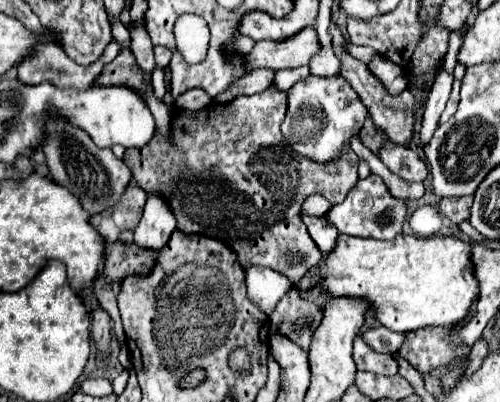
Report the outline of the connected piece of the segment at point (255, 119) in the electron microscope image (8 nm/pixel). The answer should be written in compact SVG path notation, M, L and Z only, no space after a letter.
M274 86L254 96L238 96L228 104L206 106L198 112L172 110L170 130L174 142L168 142L156 132L152 142L144 148L128 148L124 164L144 192L164 194L182 232L220 238L234 248L244 268L268 266L298 284L304 274L322 260L322 252L316 248L316 242L308 236L304 222L300 220L300 206L310 194L330 196L334 204L344 202L346 194L358 182L358 156L348 150L340 160L332 160L332 164L316 164L314 160L300 156L280 132L286 110L286 92L280 92Z

